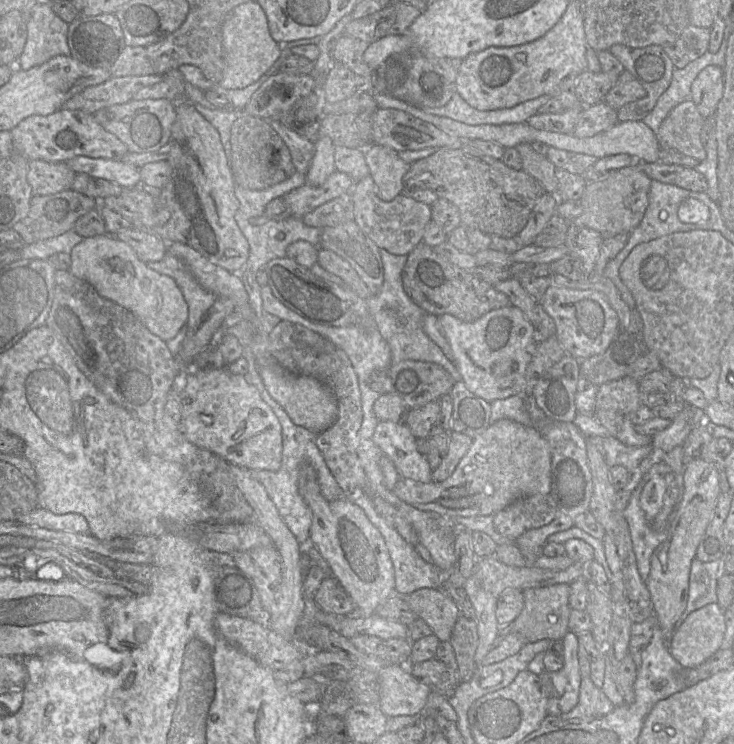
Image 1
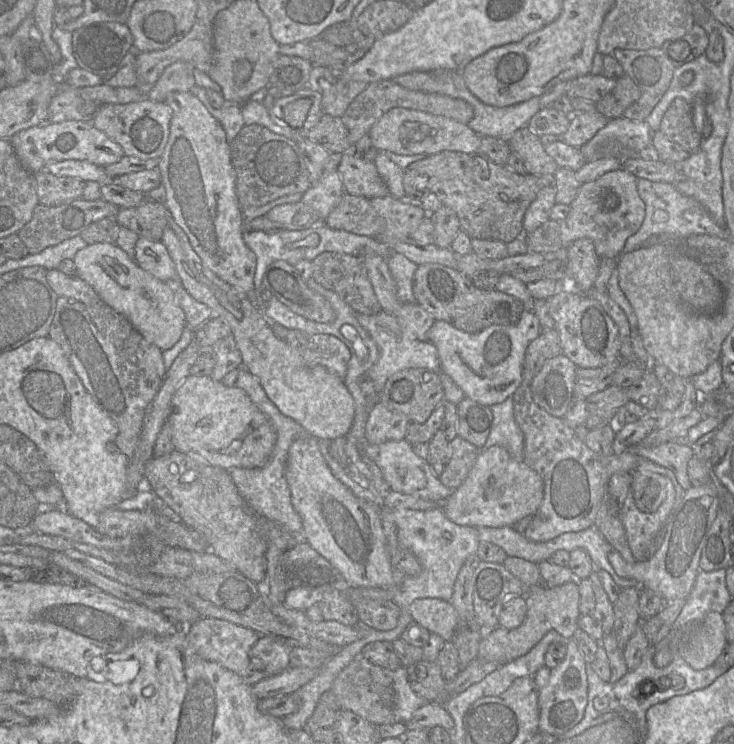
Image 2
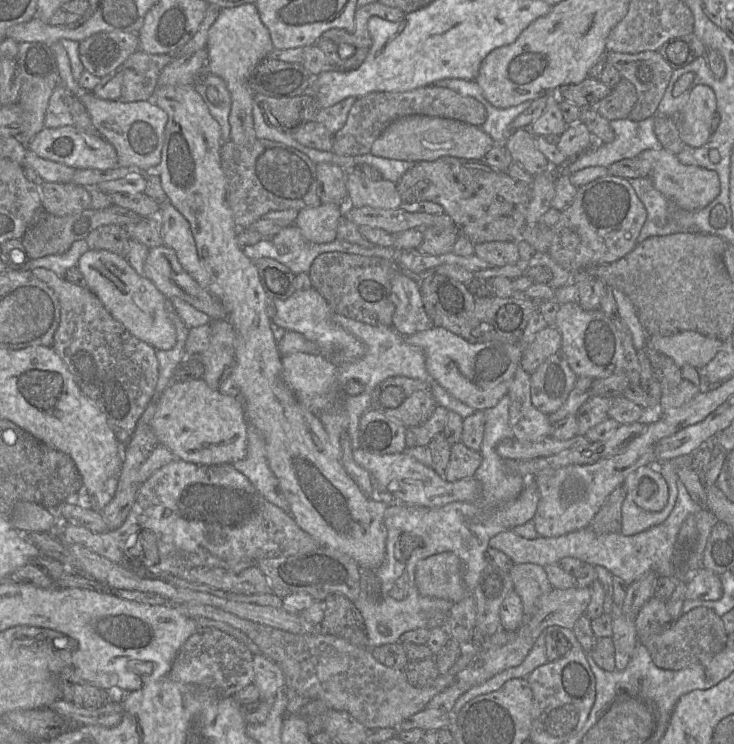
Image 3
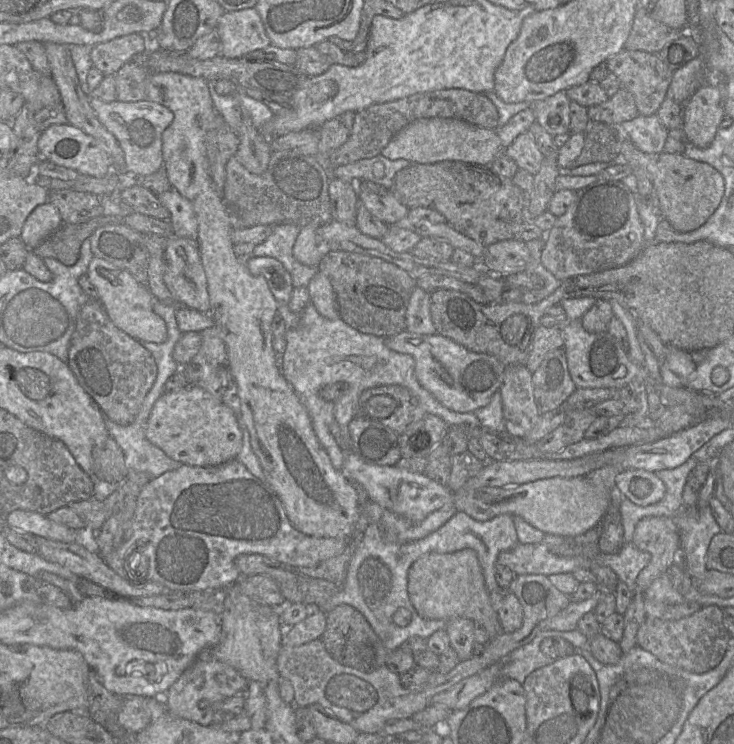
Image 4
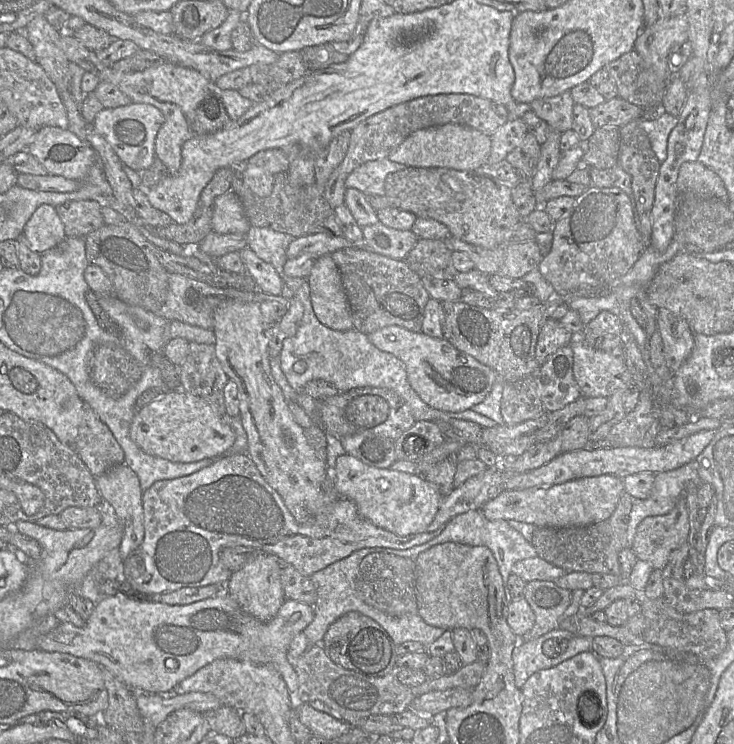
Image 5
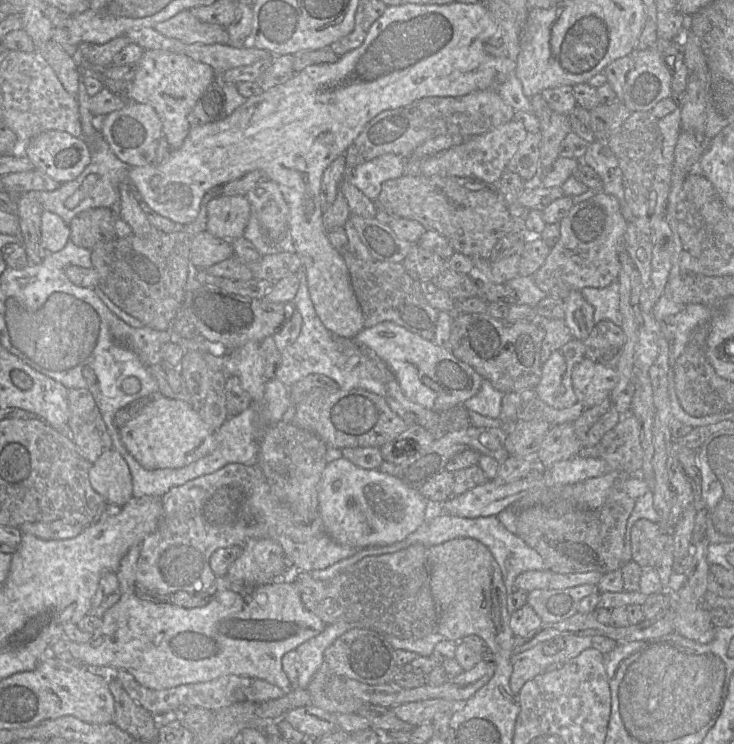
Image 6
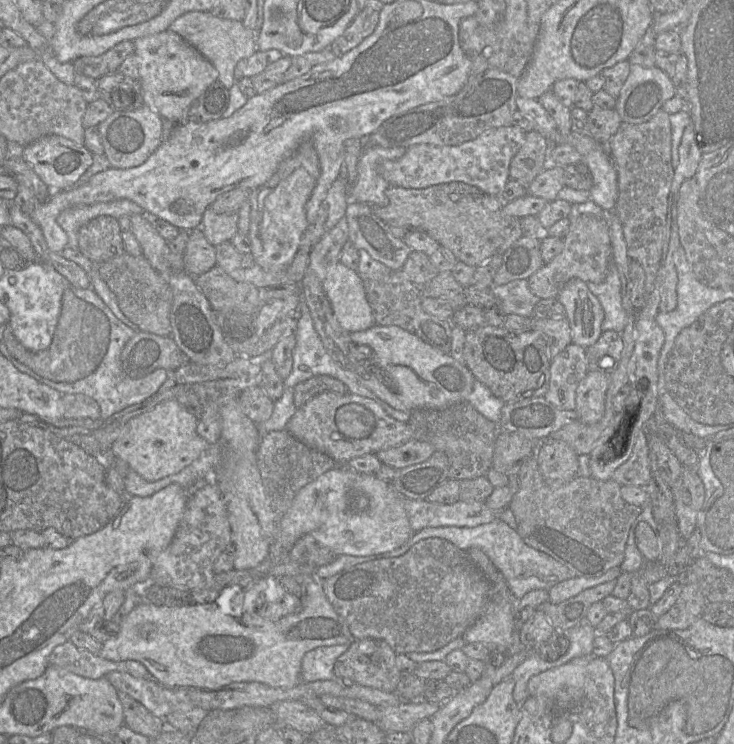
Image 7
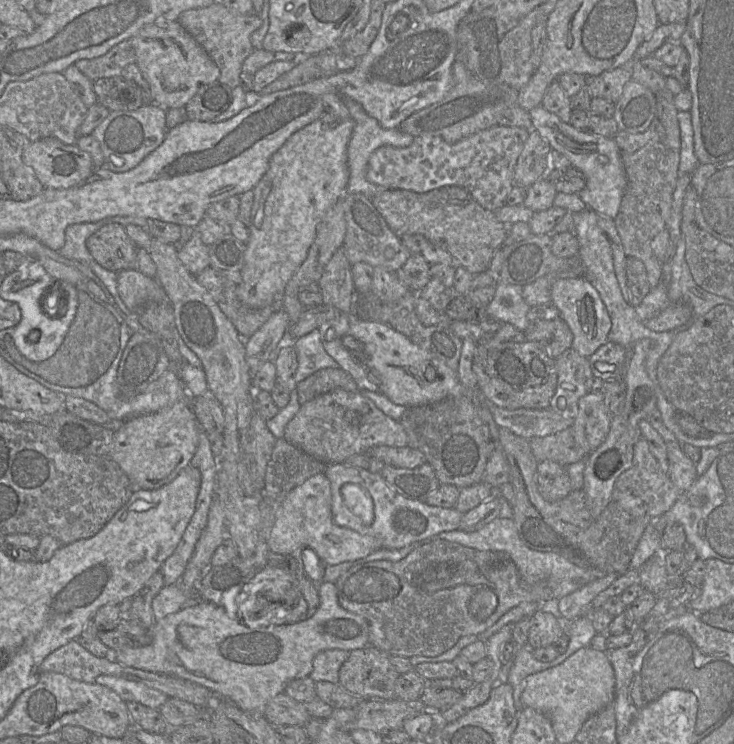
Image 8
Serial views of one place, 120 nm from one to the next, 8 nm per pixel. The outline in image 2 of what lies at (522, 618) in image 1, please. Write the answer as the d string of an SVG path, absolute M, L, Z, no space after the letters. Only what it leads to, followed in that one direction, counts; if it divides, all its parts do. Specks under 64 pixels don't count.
M571 580L557 587L546 587L542 583L540 586L531 589L525 599L527 613L522 624L515 629L497 626L486 631L480 641L476 658L496 662L501 666L527 654L550 630L556 630L567 640L573 638L581 615L577 580Z

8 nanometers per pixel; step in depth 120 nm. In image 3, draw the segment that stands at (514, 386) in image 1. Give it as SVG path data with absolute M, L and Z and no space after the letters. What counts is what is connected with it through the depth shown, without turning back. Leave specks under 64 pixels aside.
M536 311L530 317L522 339L517 344L499 341L472 344L438 326L405 336L404 340L424 351L427 372L451 396L474 410L484 411L495 407L507 395L524 351L535 335L546 327L548 325L545 319L540 312Z

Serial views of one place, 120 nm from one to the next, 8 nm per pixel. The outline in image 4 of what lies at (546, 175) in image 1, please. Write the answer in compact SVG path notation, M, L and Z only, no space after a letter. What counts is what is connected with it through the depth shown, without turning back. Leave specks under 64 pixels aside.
M529 130L518 135L515 140L503 151L508 157L515 161L519 169L527 170L532 175L535 175L539 171L545 158L542 152L539 150Z

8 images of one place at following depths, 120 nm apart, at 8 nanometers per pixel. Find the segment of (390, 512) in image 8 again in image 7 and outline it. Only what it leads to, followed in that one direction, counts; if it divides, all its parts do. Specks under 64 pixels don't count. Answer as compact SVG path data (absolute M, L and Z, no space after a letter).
M404 499L413 532L427 527L475 527L499 517L500 512L490 510L484 502L458 500L453 504L432 503L426 500Z

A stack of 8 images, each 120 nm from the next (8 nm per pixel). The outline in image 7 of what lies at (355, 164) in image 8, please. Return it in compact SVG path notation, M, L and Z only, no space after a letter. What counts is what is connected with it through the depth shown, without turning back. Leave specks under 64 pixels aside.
M367 147L364 149L358 162L358 179L354 185L349 185L349 201L357 201L365 204L377 204L386 206L388 199L386 197L386 189L390 184L378 174L378 165L383 160L397 160L401 158L407 151L404 147Z

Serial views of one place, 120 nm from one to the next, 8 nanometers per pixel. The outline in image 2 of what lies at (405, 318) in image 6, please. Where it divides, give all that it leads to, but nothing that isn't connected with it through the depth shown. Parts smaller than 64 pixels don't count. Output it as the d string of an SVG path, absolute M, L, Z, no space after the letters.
M323 252L312 261L312 267L312 278L324 288L335 292L357 314L375 315L382 311L367 271L357 256Z

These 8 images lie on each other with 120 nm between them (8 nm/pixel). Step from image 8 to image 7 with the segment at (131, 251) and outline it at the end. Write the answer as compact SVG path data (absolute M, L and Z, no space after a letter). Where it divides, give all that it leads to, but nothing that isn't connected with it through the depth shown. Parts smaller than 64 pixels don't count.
M99 216L81 226L78 251L95 265L125 253L118 220L112 216Z

